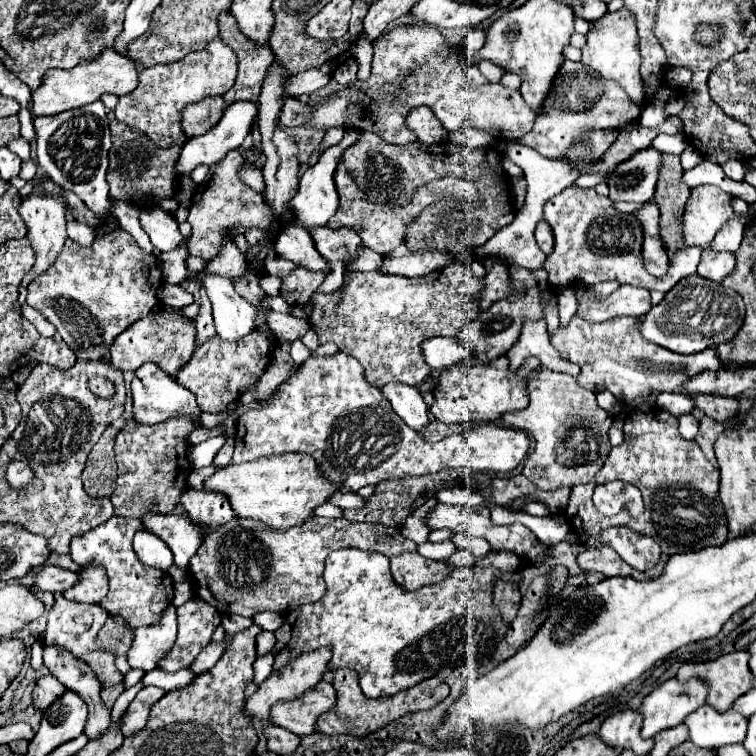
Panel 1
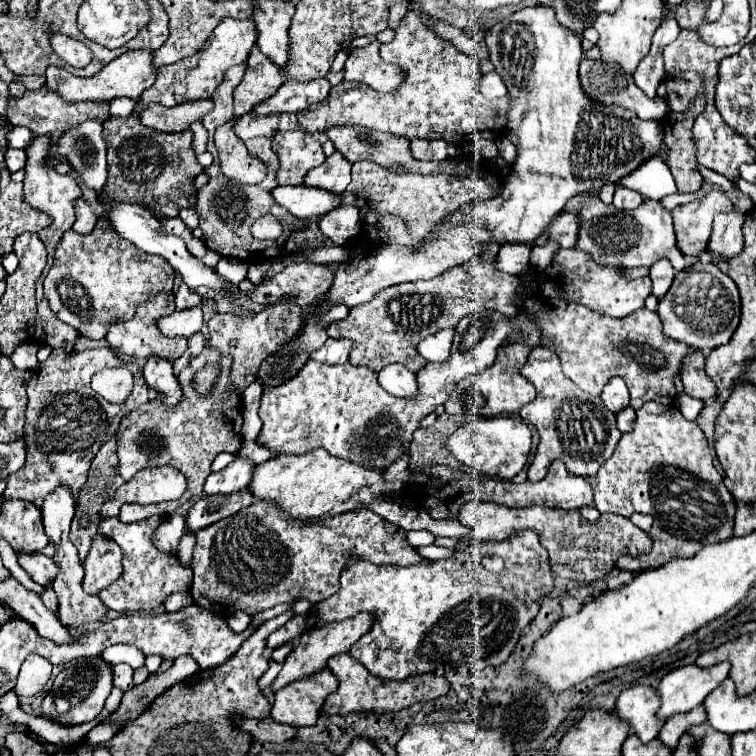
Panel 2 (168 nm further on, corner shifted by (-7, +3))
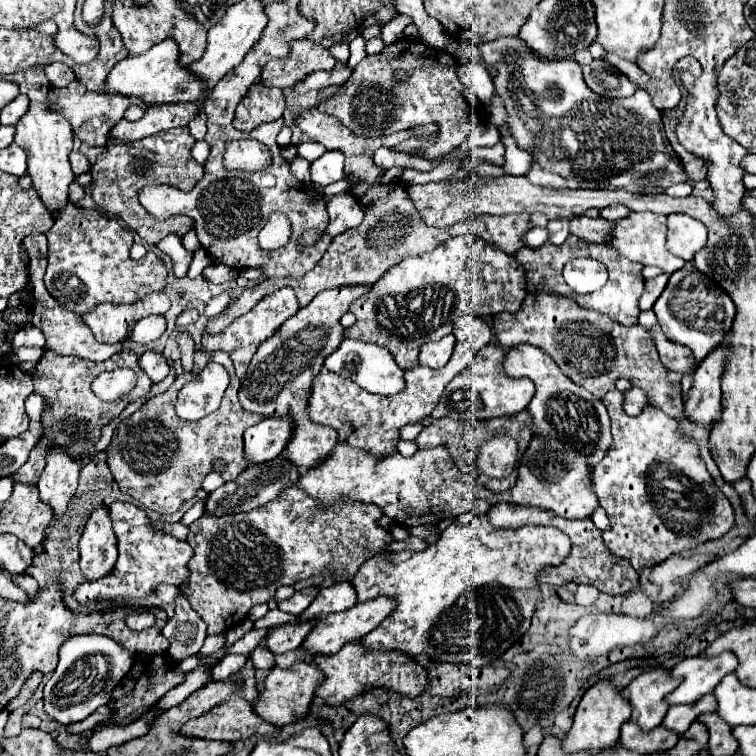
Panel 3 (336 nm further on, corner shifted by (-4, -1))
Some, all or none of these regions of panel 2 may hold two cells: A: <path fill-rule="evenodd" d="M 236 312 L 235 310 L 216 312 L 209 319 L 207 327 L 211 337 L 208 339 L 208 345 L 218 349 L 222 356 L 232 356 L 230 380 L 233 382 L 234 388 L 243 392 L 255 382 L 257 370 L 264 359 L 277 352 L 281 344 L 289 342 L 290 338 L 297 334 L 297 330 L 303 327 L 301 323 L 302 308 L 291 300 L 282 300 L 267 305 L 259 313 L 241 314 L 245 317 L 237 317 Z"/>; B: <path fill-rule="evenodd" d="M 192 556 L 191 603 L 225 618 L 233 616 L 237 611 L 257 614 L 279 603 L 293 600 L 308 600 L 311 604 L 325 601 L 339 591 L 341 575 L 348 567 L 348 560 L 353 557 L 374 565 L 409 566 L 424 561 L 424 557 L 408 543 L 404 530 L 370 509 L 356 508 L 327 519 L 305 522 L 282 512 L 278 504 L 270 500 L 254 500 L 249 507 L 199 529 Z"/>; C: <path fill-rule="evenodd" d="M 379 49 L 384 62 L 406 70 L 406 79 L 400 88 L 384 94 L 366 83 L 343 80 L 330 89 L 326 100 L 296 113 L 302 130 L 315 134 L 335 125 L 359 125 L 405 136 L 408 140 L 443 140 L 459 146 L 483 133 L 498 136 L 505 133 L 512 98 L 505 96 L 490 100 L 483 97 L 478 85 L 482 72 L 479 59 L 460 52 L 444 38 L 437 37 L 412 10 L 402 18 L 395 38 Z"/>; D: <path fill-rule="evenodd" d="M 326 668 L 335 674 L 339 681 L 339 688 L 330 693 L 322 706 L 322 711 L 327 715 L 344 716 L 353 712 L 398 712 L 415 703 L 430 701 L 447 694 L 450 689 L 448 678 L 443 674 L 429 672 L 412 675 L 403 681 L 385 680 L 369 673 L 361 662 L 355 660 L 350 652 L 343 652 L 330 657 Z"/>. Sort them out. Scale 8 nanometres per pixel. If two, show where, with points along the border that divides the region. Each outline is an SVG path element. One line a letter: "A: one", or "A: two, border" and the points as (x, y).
A: one
B: one
C: one
D: one

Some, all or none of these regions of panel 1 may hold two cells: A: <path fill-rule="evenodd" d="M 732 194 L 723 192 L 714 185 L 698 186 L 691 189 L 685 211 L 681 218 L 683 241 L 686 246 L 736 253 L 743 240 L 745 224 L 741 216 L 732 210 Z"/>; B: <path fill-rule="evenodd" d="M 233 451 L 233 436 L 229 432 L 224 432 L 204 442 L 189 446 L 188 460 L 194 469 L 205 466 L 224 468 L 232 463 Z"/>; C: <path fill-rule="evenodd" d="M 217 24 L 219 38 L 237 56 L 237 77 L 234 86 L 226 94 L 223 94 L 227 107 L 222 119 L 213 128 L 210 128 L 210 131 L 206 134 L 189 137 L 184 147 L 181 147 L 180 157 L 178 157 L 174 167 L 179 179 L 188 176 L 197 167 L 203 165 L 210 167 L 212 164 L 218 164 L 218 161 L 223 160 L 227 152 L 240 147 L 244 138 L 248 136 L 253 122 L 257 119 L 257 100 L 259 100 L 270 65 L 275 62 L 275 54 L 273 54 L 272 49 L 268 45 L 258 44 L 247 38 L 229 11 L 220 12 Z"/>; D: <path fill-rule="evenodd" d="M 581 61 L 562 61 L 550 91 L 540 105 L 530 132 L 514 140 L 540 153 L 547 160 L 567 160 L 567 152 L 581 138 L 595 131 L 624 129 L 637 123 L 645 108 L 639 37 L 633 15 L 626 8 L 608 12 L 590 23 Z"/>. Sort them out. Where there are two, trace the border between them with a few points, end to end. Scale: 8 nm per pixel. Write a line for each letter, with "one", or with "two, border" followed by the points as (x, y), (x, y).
A: two, border (735, 213), (716, 233), (707, 248)
B: two, border (231, 435), (215, 453), (211, 465)
C: two, border (256, 103), (249, 100), (239, 100), (227, 105)
D: two, border (581, 61), (604, 77), (613, 79), (641, 109)

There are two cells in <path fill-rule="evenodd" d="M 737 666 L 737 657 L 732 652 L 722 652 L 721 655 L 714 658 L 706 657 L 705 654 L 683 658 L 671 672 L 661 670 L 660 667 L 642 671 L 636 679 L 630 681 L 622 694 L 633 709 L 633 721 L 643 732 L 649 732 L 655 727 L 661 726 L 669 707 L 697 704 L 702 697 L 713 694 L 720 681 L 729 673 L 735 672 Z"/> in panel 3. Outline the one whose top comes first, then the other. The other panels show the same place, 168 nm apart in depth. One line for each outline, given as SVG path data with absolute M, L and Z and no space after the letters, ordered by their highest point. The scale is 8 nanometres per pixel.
M722 652L714 658L705 654L683 658L671 671L671 677L679 680L679 684L665 697L665 703L669 707L697 704L702 697L713 694L720 681L735 672L737 666L737 657L732 652Z
M661 668L642 671L636 679L630 681L622 691L624 699L633 709L633 721L643 732L652 731L661 726L669 705L665 697L678 687L679 680L671 677L671 672Z

